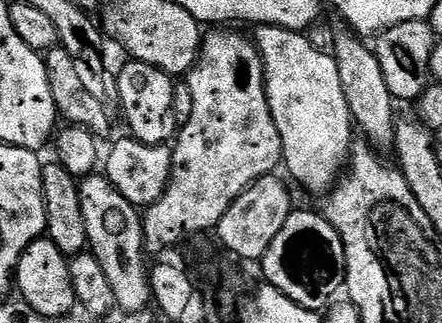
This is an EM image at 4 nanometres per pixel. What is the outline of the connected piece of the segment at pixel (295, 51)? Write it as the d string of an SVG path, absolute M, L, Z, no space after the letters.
M258 25L255 33L255 44L261 52L261 62L265 64L265 94L275 127L279 127L284 168L289 168L290 175L303 188L320 195L328 194L342 176L355 144L355 126L347 107L347 95L343 95L343 83L339 83L339 67L332 52L316 49L305 33L296 33L278 25Z

